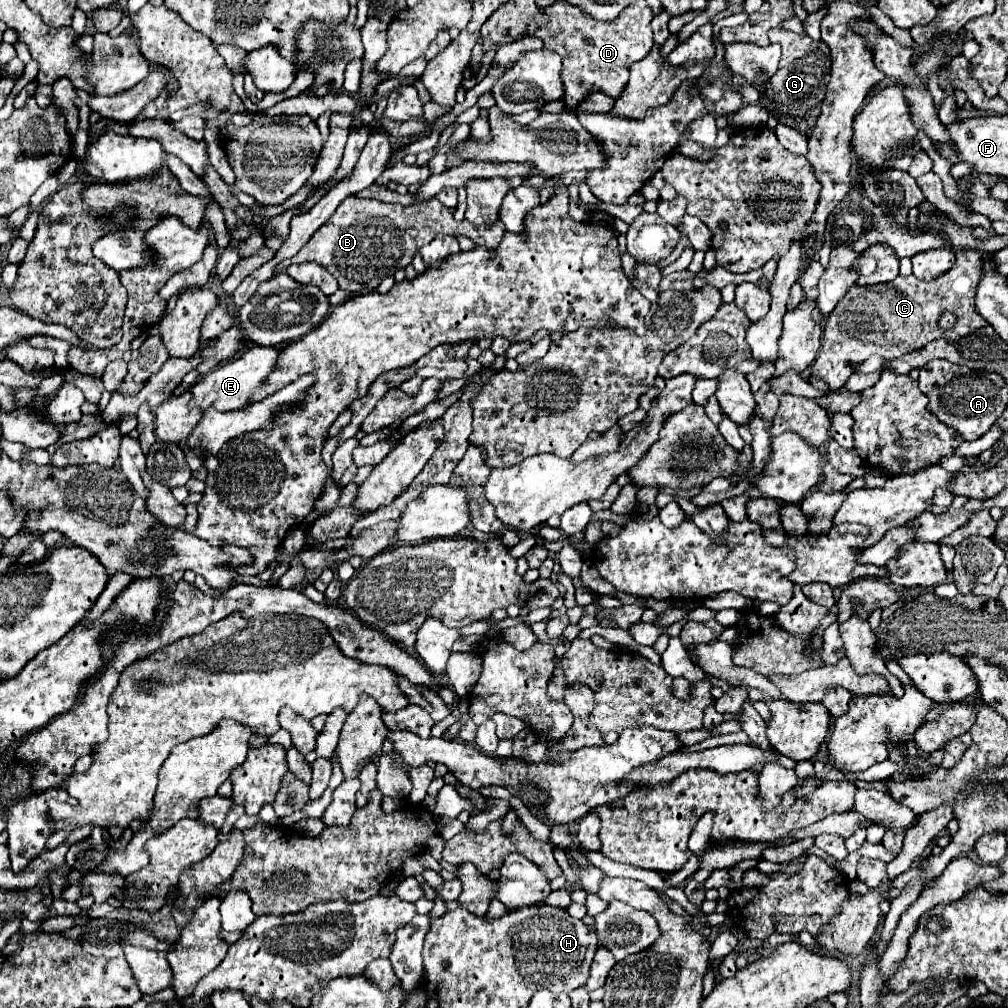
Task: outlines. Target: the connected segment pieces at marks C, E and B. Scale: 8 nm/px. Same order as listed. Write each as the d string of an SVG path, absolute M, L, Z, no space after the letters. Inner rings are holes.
M959 250L955 266L931 282L921 282L915 276L897 276L885 284L851 288L831 312L831 326L825 326L827 340L823 342L815 364L809 368L809 374L821 378L831 390L837 390L871 354L899 358L937 338L957 342L969 332L983 328L987 322L975 310L975 288L979 278L981 254L977 250ZM947 310L957 316L957 322L953 328L943 330L939 318Z
M255 346L255 348L249 348L245 354L241 354L241 358L235 358L235 360L229 360L229 362L217 366L209 374L205 374L195 386L187 388L193 396L191 406L195 406L199 410L207 410L209 406L215 406L217 410L223 410L223 412L243 408L249 402L253 390L267 380L267 374L271 374L271 370L275 370L277 356L279 356L277 348Z
M349 196L337 208L331 220L323 224L289 262L317 262L337 278L341 290L347 290L351 294L367 294L377 288L383 278L407 268L419 248L423 244L429 244L439 232L457 236L466 235L467 231L476 229L479 236L475 245L485 246L493 258L495 248L505 234L505 226L501 220L498 219L492 226L471 227L467 220L457 222L453 216L454 211L455 208L452 210L443 206L437 198L431 198L431 202L401 206Z

